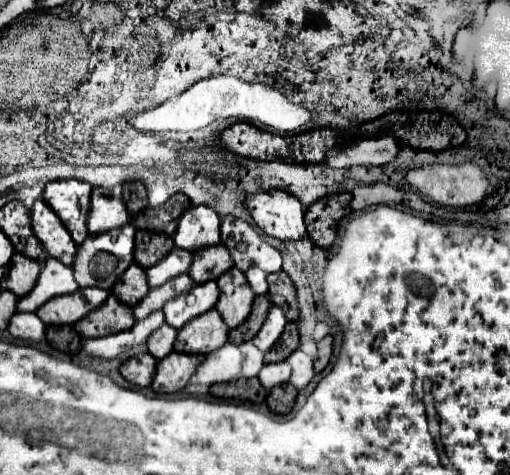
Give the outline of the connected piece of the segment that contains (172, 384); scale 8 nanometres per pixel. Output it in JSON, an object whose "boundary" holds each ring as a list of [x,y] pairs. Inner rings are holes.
{"boundary":[[[170,352],[170,356],[158,360],[150,388],[158,394],[172,394],[182,390],[202,360],[202,354]]]}

